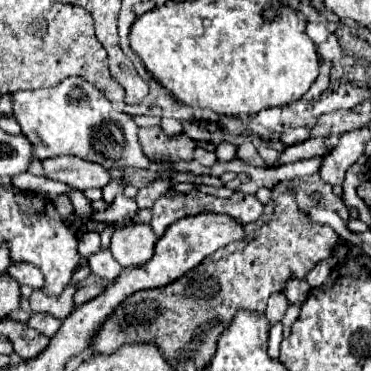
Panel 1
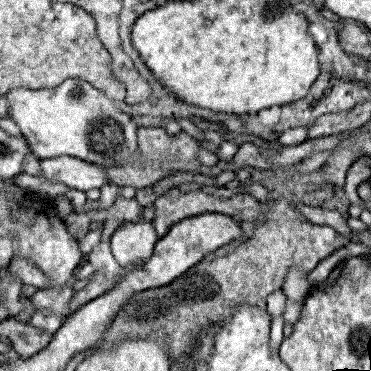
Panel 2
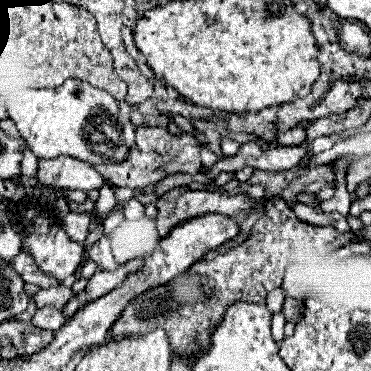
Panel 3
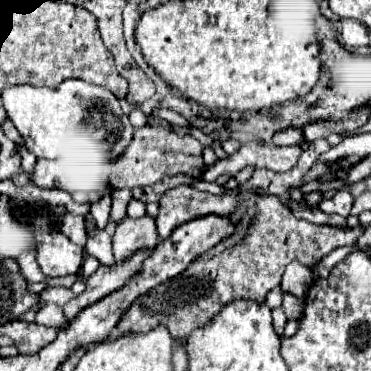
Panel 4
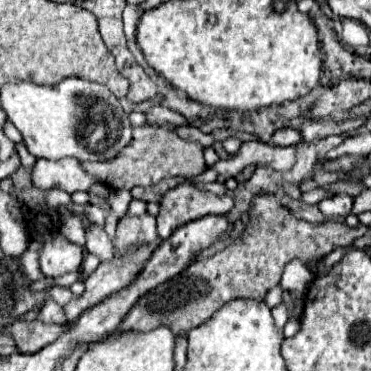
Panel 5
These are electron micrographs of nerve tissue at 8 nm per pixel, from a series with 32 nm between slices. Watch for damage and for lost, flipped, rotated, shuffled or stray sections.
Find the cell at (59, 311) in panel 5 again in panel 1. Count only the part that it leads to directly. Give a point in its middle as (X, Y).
(48, 326)

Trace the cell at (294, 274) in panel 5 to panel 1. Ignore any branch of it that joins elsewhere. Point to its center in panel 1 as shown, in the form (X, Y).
(297, 291)

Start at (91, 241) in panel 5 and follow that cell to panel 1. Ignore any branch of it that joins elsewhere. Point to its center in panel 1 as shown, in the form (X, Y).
(103, 264)

